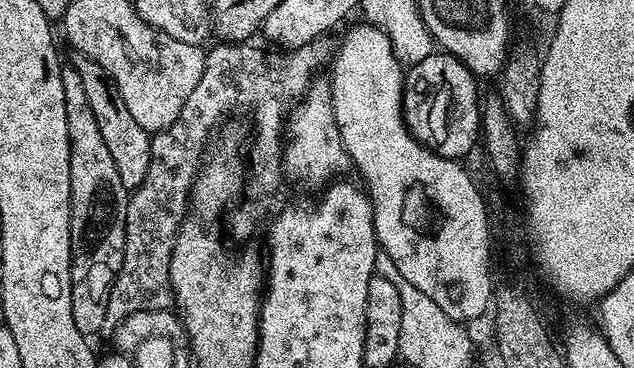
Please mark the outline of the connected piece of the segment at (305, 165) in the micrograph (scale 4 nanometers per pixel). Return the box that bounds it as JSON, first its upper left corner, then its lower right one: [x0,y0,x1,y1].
[284,83,352,185]

